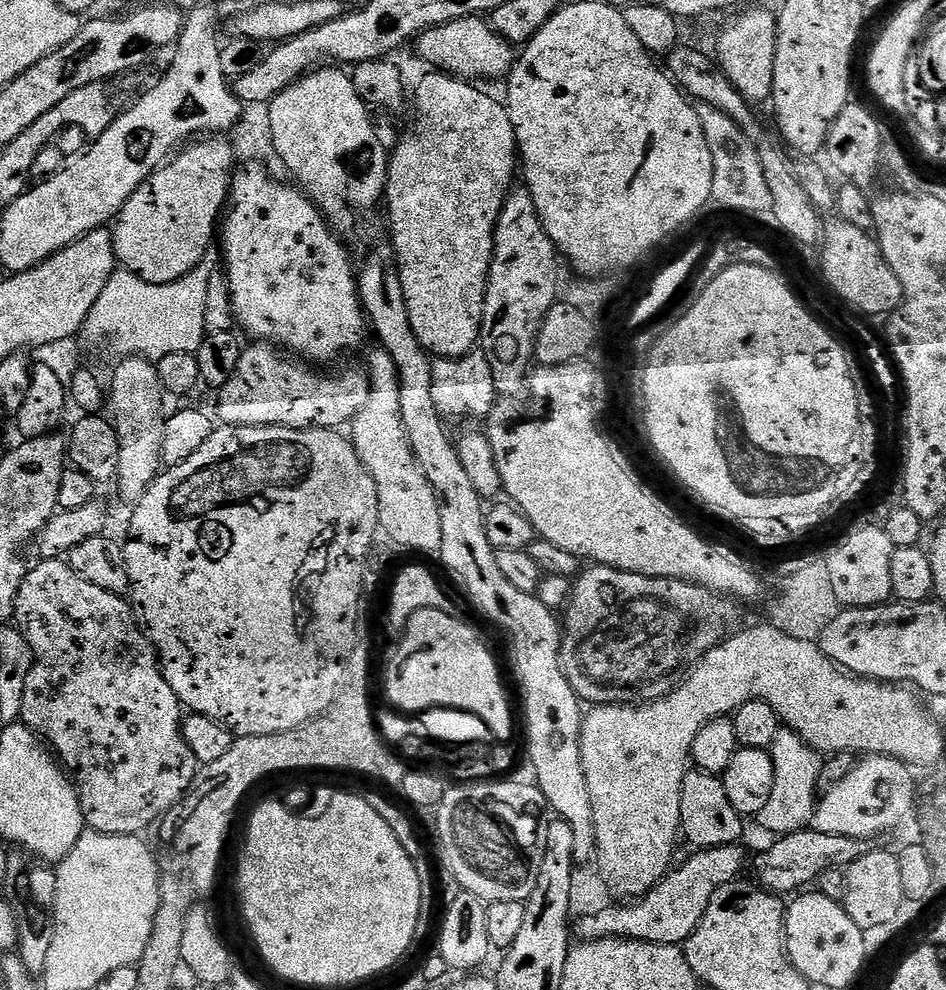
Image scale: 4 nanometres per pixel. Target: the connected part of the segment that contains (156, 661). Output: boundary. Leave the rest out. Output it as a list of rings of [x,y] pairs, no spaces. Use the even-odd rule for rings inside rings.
[[[67,559],[40,560],[29,567],[26,578],[18,590],[14,624],[20,629],[26,642],[30,642],[33,658],[30,678],[26,678],[26,694],[22,694],[20,720],[37,736],[47,741],[51,751],[58,757],[59,763],[66,769],[67,775],[80,794],[84,823],[91,831],[115,836],[134,836],[143,833],[143,828],[150,827],[156,819],[157,823],[187,796],[192,781],[196,778],[198,765],[190,746],[186,746],[184,741],[180,699],[176,697],[174,690],[170,690],[170,682],[166,682],[164,673],[160,671],[160,658],[134,619],[129,601],[124,596],[115,596],[110,590],[102,590],[102,586],[94,586],[94,582],[86,582],[82,574],[78,574],[70,567]]]

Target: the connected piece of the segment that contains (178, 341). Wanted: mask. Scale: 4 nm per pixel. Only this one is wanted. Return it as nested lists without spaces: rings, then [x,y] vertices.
[[[206,258],[190,274],[169,284],[151,284],[135,276],[133,272],[113,272],[110,282],[106,282],[106,290],[98,294],[98,302],[94,302],[94,310],[90,310],[86,318],[82,329],[83,339],[88,339],[96,348],[113,352],[116,358],[139,358],[159,362],[166,358],[166,354],[197,352],[206,335],[206,290],[210,287],[210,278],[217,268],[217,261],[215,264],[212,258]]]

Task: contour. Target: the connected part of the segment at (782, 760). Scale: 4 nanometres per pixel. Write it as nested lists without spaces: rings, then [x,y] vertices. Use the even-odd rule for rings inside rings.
[[[783,726],[778,730],[778,734],[774,734],[770,755],[774,768],[774,786],[770,790],[770,798],[767,799],[766,806],[762,806],[758,823],[766,831],[773,832],[773,837],[779,838],[800,832],[811,825],[812,817],[815,816],[818,807],[818,778],[824,768],[824,760],[821,753],[810,747],[801,736],[797,736],[796,733]]]

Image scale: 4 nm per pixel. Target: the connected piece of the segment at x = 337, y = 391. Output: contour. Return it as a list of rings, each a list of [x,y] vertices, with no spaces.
[[[256,342],[251,346],[253,348],[245,347],[243,351],[241,351],[240,357],[238,358],[238,366],[234,370],[234,374],[230,378],[230,382],[226,382],[218,390],[220,401],[216,404],[217,413],[215,412],[215,415],[218,417],[218,420],[218,415],[220,415],[219,423],[221,425],[231,426],[234,428],[237,428],[238,426],[254,426],[255,428],[293,428],[294,430],[306,430],[307,428],[331,428],[333,430],[340,430],[343,429],[343,424],[344,427],[351,425],[352,419],[354,419],[358,414],[358,410],[362,410],[363,404],[366,403],[368,378],[361,369],[360,372],[356,368],[340,368],[337,372],[328,372],[332,370],[317,370],[315,367],[309,366],[307,363],[297,362],[295,359],[281,354],[275,347],[269,346],[267,343]]]

